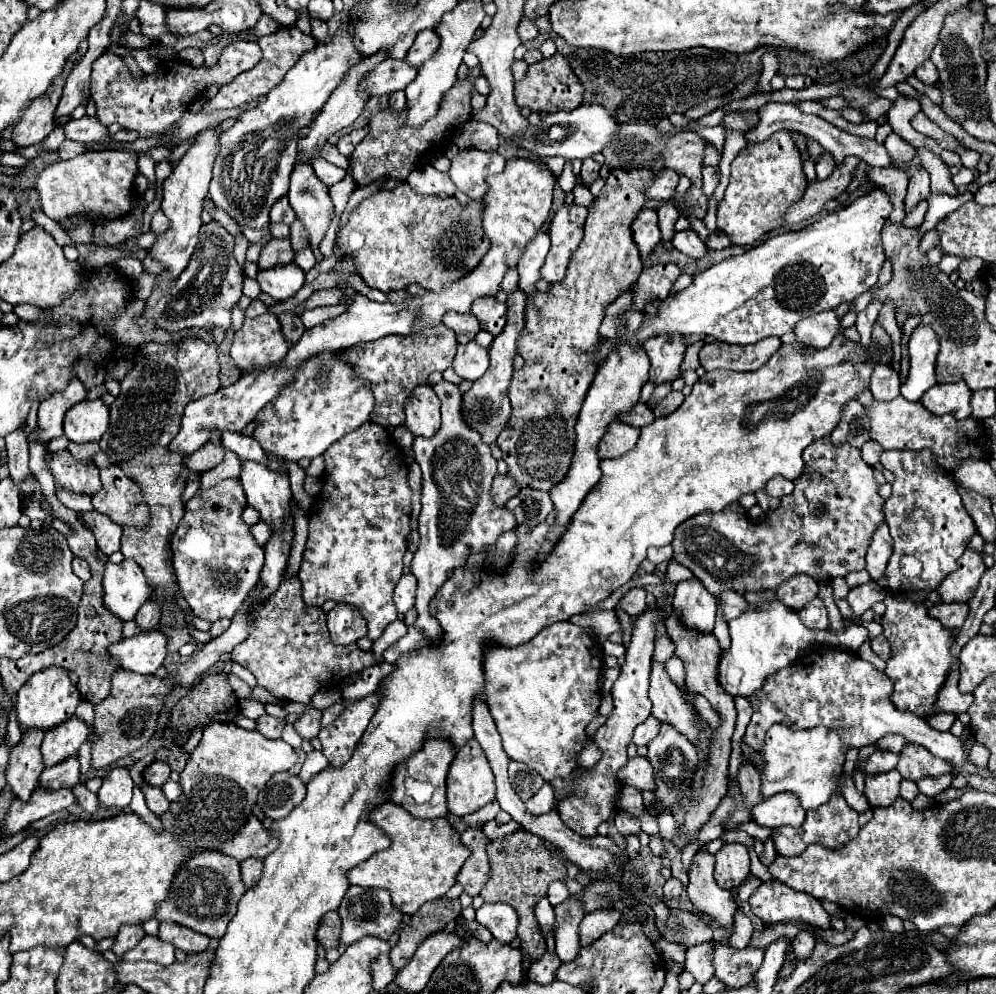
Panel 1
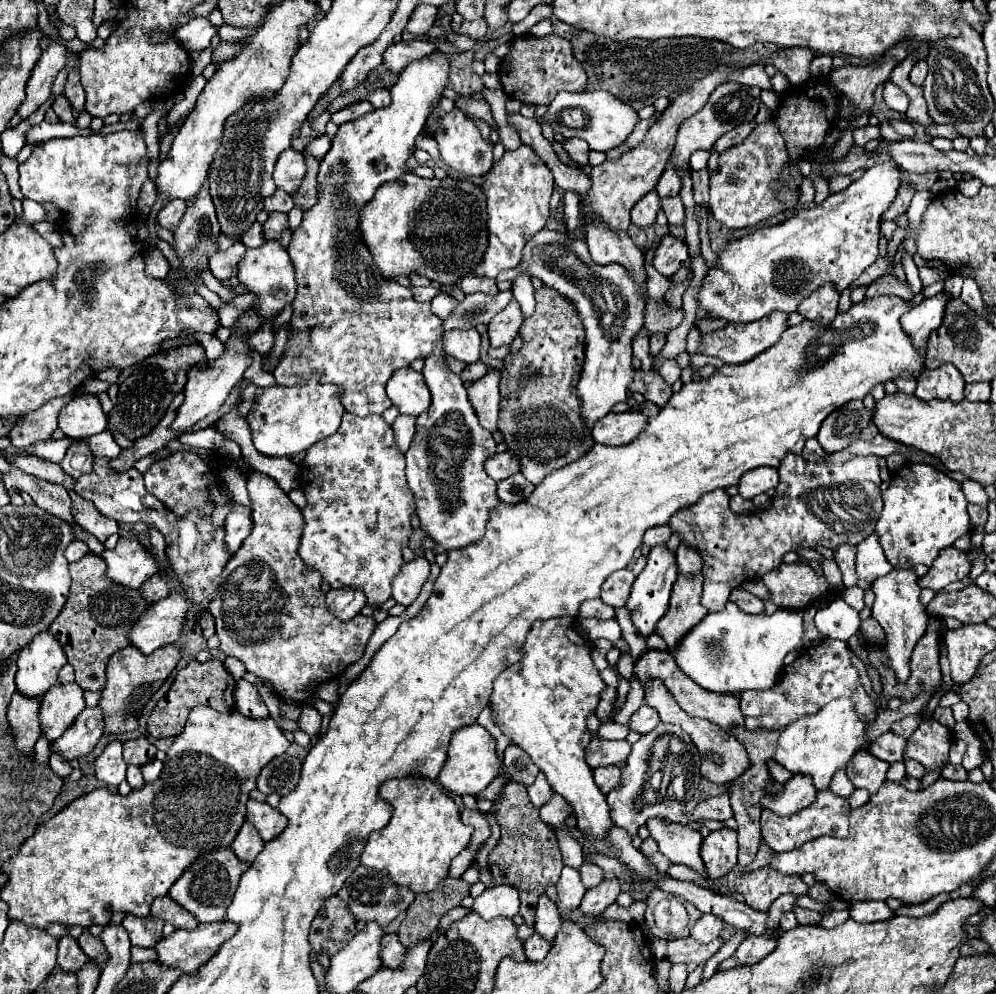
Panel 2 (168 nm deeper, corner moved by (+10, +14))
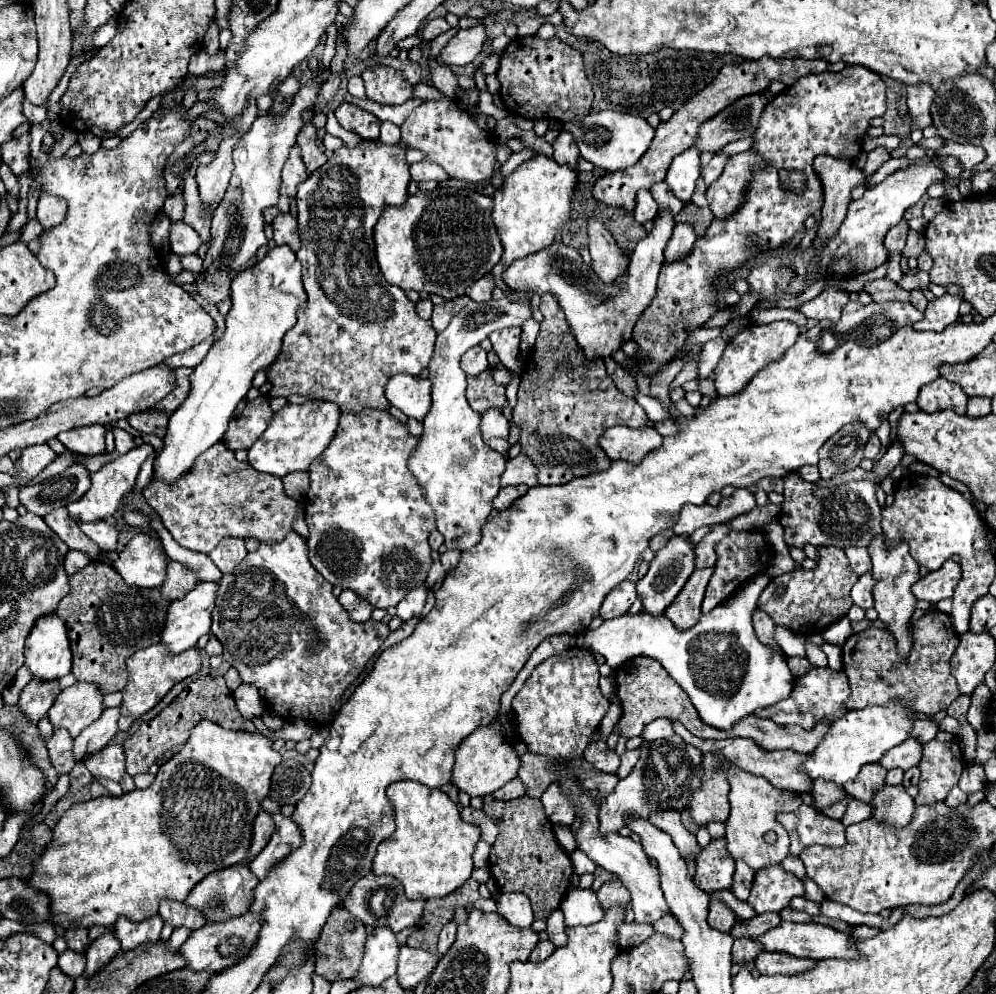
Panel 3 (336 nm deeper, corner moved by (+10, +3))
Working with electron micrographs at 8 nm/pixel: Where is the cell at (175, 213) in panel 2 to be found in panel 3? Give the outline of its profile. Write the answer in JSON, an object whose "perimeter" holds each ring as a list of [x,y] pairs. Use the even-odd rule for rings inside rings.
{"perimeter":[[[178,221],[178,223],[172,223],[172,229],[170,229],[170,245],[176,255],[188,255],[188,253],[198,253],[202,239],[190,225]]]}

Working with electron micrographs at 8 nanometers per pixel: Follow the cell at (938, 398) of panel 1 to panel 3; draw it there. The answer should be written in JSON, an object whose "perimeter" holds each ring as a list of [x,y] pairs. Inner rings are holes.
{"perimeter":[[[944,377],[924,385],[920,389],[918,395],[918,407],[926,413],[936,413],[936,411],[944,411],[944,409],[952,409],[958,415],[966,413],[966,393],[956,385],[946,381]]]}

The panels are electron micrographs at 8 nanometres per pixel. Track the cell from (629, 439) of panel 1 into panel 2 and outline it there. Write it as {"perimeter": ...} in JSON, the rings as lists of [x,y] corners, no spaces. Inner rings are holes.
{"perimeter":[[[610,412],[602,420],[598,420],[592,428],[592,438],[598,444],[606,446],[624,446],[632,442],[646,424],[646,416],[642,412]]]}

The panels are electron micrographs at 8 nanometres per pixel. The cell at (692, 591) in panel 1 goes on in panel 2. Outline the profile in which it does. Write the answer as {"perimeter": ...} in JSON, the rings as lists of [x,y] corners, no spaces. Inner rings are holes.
{"perimeter":[[[684,544],[678,546],[676,550],[676,562],[678,562],[678,574],[684,574],[684,576],[694,576],[702,570],[700,554]]]}

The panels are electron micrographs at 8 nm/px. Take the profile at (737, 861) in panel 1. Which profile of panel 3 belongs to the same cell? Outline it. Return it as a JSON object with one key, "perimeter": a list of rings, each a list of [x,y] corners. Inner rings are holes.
{"perimeter":[[[712,839],[696,857],[694,883],[706,893],[724,891],[732,887],[732,875],[734,859],[726,851],[726,839]]]}

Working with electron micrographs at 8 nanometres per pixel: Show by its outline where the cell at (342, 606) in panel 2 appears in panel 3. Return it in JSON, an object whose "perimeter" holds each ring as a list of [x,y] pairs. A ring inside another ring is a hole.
{"perimeter":[[[342,591],[342,595],[338,597],[342,607],[350,613],[352,621],[368,621],[370,613],[374,607],[370,607],[370,603],[366,603],[360,595],[354,595],[354,591]]]}

